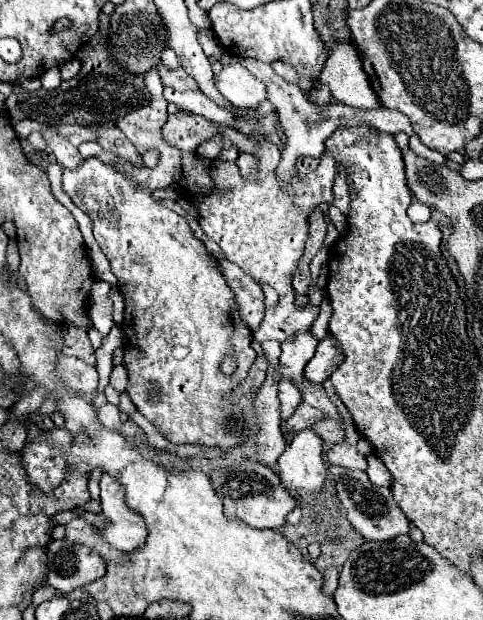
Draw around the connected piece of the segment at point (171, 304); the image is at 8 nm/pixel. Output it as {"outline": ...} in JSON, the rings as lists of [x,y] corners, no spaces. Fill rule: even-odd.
{"outline":[[[98,157],[86,159],[74,173],[64,173],[64,175],[62,175],[62,187],[64,191],[66,191],[66,195],[72,199],[72,203],[78,205],[84,213],[90,215],[92,225],[94,225],[94,229],[96,229],[96,241],[98,241],[102,253],[108,257],[108,261],[110,261],[110,265],[112,265],[112,273],[118,277],[118,289],[120,289],[120,295],[124,297],[124,303],[126,303],[124,325],[122,325],[122,329],[124,329],[124,365],[126,365],[128,377],[130,377],[126,393],[130,395],[130,399],[132,399],[132,403],[136,405],[136,409],[138,409],[168,441],[172,441],[174,445],[198,443],[198,445],[208,445],[208,447],[234,447],[234,445],[240,445],[240,443],[248,441],[250,435],[254,433],[254,431],[250,429],[248,417],[242,415],[240,407],[234,405],[232,399],[228,399],[228,397],[230,397],[230,393],[236,389],[236,385],[248,375],[248,369],[250,369],[250,365],[254,363],[256,353],[254,353],[254,349],[250,347],[250,329],[238,319],[238,309],[236,309],[236,303],[234,303],[234,293],[232,293],[232,289],[226,285],[222,273],[218,271],[218,261],[204,249],[202,241],[198,241],[198,239],[194,237],[194,233],[190,231],[190,227],[188,227],[188,223],[186,223],[184,217],[180,217],[180,215],[176,215],[174,211],[166,209],[160,201],[154,201],[154,199],[152,199],[152,191],[150,191],[146,185],[136,183],[134,179],[126,177],[124,173],[120,173],[116,167],[102,163]],[[226,353],[232,353],[232,355],[238,359],[238,369],[236,369],[234,375],[230,375],[230,377],[228,377],[228,375],[222,375],[220,369],[218,369],[218,365],[220,365],[220,361],[224,359]],[[150,381],[154,381],[154,383],[160,385],[162,397],[160,397],[158,403],[148,401],[148,391],[146,391],[146,389],[148,389],[148,383],[150,383]]]}

